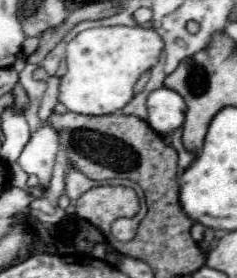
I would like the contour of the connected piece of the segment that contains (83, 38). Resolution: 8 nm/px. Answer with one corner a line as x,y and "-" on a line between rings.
97,27
79,33
65,49
67,73
61,77
59,101
73,113
109,115
133,99
133,87
163,51
163,39
147,27

